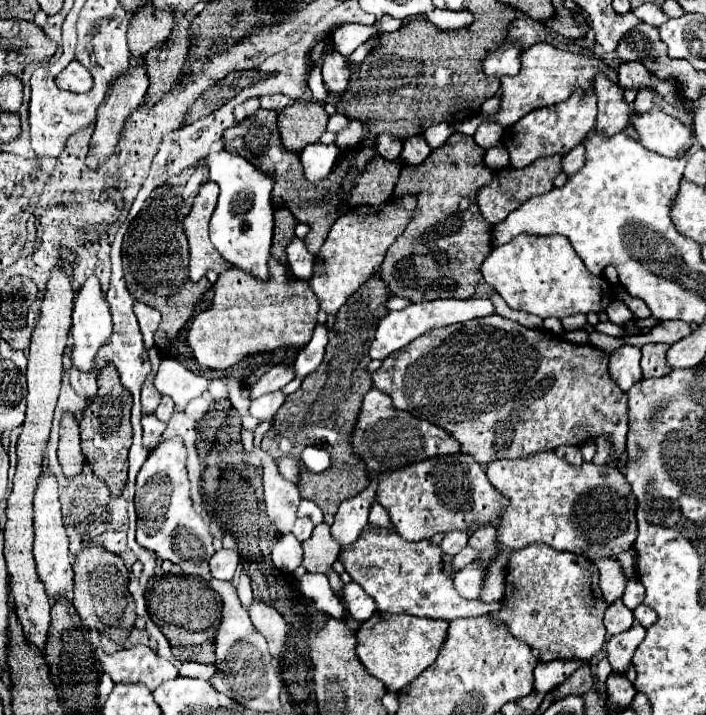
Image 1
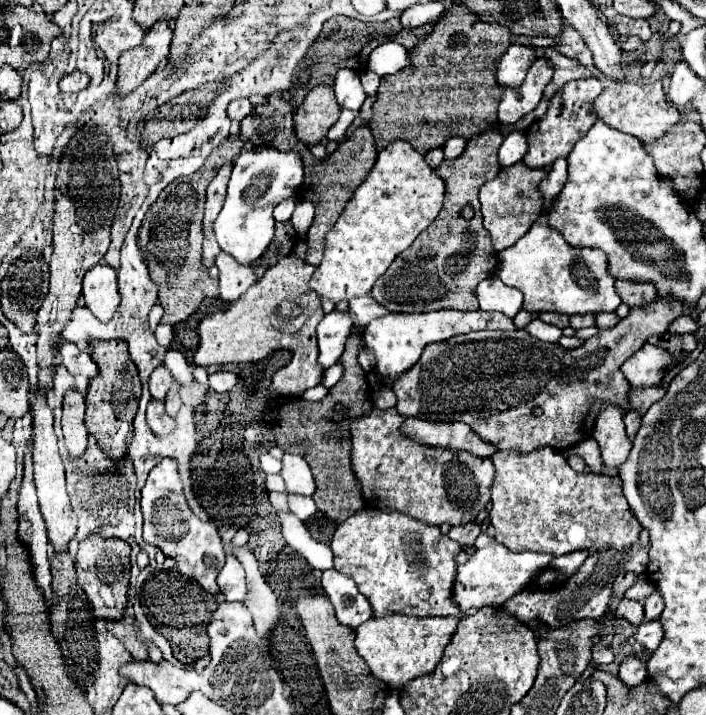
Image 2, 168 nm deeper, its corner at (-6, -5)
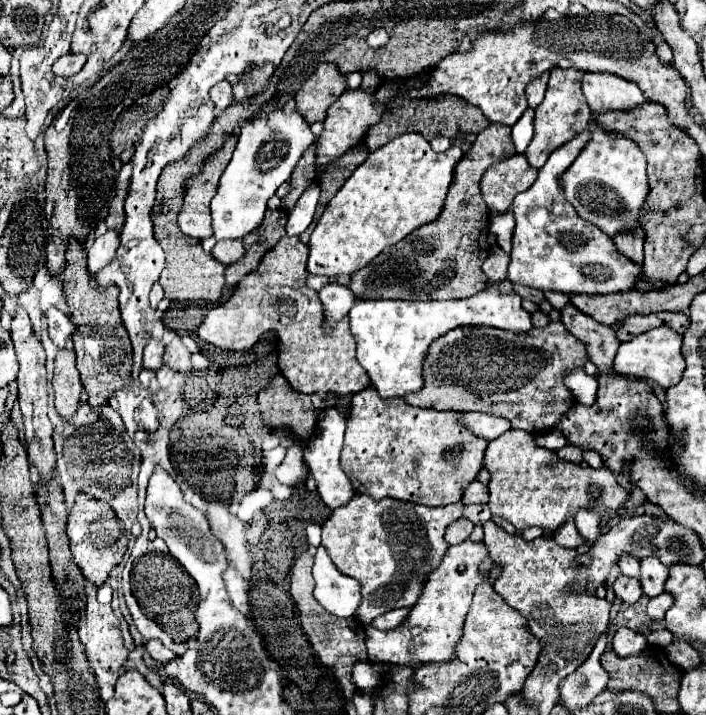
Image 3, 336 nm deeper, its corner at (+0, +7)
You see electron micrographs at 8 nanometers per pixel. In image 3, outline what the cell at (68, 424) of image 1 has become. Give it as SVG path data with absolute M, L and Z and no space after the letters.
M58 350L54 362L54 392L56 392L56 410L66 420L72 420L82 396L82 382L76 370L74 350Z

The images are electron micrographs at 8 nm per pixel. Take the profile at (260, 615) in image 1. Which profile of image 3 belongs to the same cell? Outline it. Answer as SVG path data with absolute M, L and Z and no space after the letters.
M208 500L208 512L206 512L208 524L214 532L214 536L226 544L230 560L242 570L246 578L250 578L250 562L252 554L246 548L246 532L242 532L242 522L228 512L228 504L220 500Z

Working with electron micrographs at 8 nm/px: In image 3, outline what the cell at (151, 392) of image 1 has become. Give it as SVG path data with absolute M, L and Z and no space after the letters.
M152 338L144 348L144 368L158 370L162 366L162 354L164 354L164 344Z

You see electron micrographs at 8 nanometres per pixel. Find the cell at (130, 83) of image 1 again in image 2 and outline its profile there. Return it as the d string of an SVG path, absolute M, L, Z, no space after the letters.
M158 22L152 30L146 32L140 46L120 56L120 68L116 80L118 96L134 92L160 68L162 60L168 56L170 40L172 40L172 24Z

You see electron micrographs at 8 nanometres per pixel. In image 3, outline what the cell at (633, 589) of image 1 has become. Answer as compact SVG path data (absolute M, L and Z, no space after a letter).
M620 556L618 566L620 566L622 574L626 574L626 576L638 576L640 574L640 562L634 560L634 556Z

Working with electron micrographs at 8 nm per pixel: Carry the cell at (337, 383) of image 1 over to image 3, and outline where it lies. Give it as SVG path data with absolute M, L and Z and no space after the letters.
M276 374L270 384L260 390L258 402L270 428L286 428L296 436L298 442L314 436L316 420L310 398L292 390L282 374Z

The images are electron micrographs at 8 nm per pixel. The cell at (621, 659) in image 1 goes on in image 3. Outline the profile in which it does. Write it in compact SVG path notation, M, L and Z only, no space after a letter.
M662 592L660 596L656 596L656 598L652 598L652 600L648 602L646 614L648 614L650 618L654 618L656 622L660 622L672 604L674 604L674 598L672 598L668 592Z

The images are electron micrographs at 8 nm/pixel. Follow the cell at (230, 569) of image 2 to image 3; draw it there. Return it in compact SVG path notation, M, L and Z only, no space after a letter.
M230 566L224 574L224 580L226 580L226 588L230 592L230 598L234 602L234 606L244 614L244 616L250 616L250 606L248 606L248 586L242 578L236 576L234 568Z

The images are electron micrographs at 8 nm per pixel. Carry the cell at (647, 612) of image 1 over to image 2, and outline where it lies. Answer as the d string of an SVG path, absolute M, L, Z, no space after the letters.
M652 592L648 596L648 600L644 602L644 616L646 616L646 620L658 620L662 610L664 610L664 602L662 602L660 594Z

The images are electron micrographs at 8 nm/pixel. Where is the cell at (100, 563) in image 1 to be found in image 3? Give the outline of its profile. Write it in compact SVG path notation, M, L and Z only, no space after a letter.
M80 492L74 500L74 508L70 510L66 534L70 538L70 550L74 554L74 560L80 566L84 578L96 586L102 586L108 580L112 568L118 566L122 556L126 554L128 540L124 532L124 522L114 514L114 510L106 502L100 502Z

